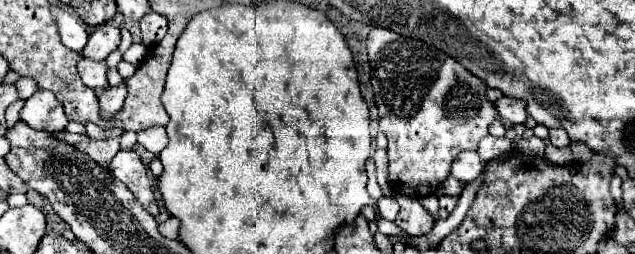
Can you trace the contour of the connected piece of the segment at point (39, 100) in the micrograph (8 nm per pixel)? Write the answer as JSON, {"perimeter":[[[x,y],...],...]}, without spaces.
{"perimeter":[[[51,91],[33,93],[25,101],[25,105],[19,113],[19,119],[23,123],[27,123],[29,127],[33,127],[33,129],[49,131],[49,133],[63,131],[67,127],[65,111],[63,111],[61,103],[55,99],[55,95]]]}

